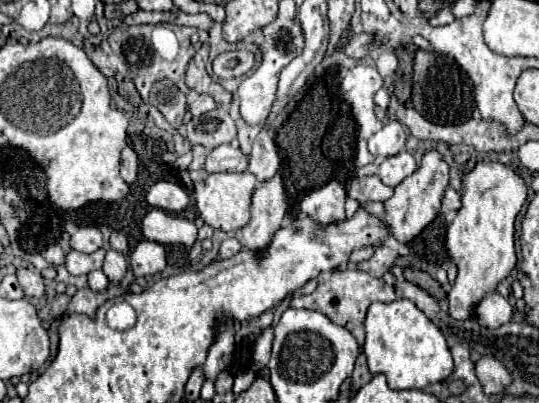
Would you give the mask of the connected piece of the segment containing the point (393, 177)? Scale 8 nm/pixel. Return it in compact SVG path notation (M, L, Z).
M403 150L395 156L389 156L385 158L381 164L379 164L379 170L377 170L377 176L391 188L395 188L399 182L403 182L407 176L411 176L413 172L417 170L417 162L415 158Z

